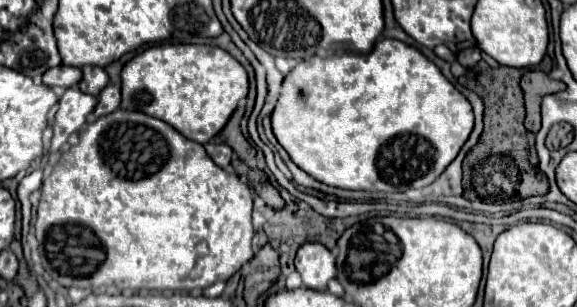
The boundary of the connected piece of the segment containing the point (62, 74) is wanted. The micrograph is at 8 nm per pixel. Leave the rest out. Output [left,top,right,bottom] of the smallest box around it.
[44,65,82,87]

